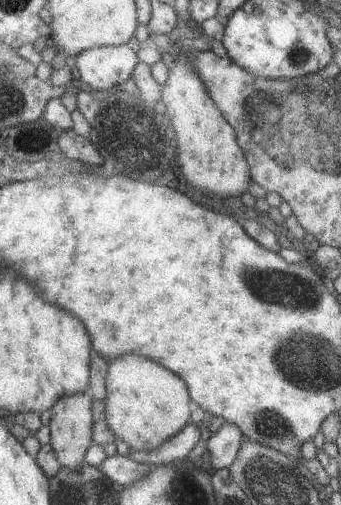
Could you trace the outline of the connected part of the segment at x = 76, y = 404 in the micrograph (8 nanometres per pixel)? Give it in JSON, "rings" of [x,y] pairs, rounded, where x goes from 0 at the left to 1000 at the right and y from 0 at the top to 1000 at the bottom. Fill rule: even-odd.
{"rings":[[[267,776],[191,784],[150,810],[150,881],[161,887],[164,903],[182,925],[229,935],[249,923],[252,897],[276,879],[276,796]]]}

